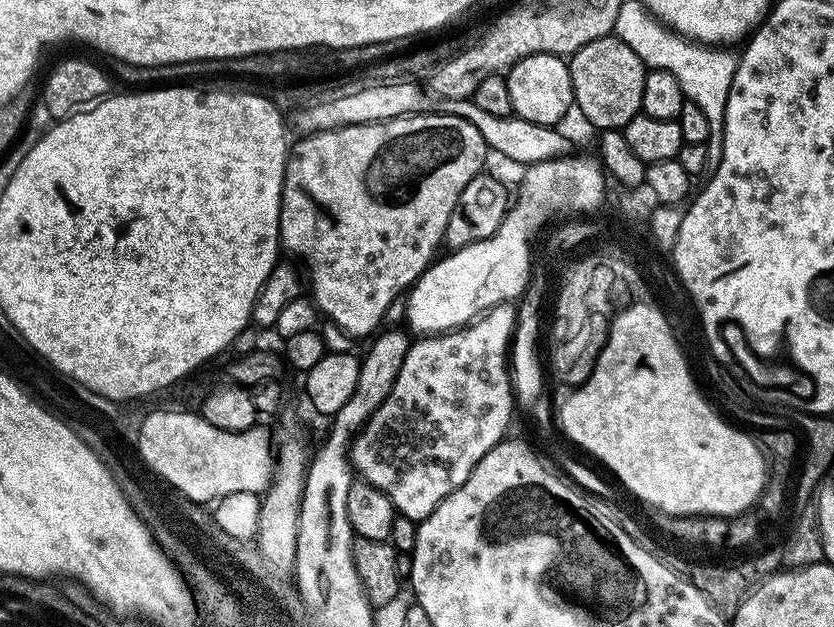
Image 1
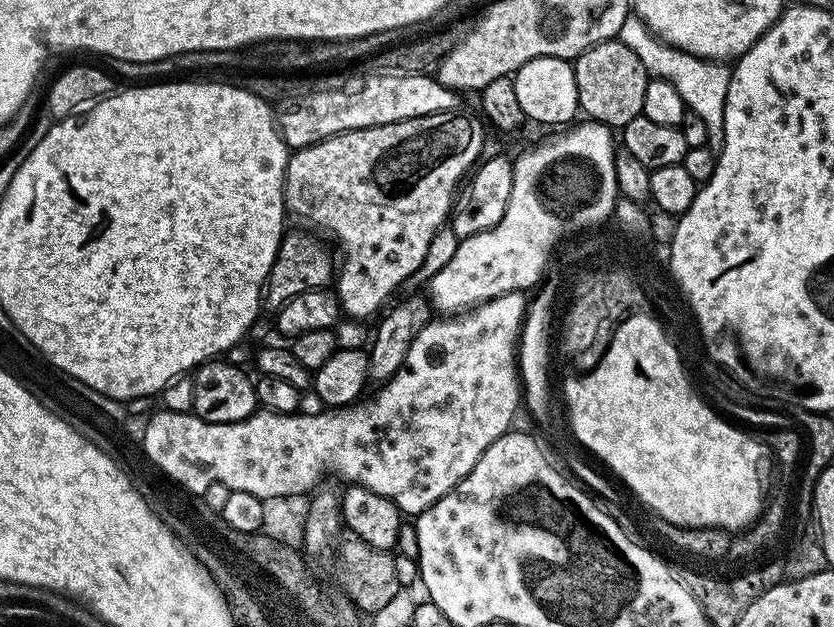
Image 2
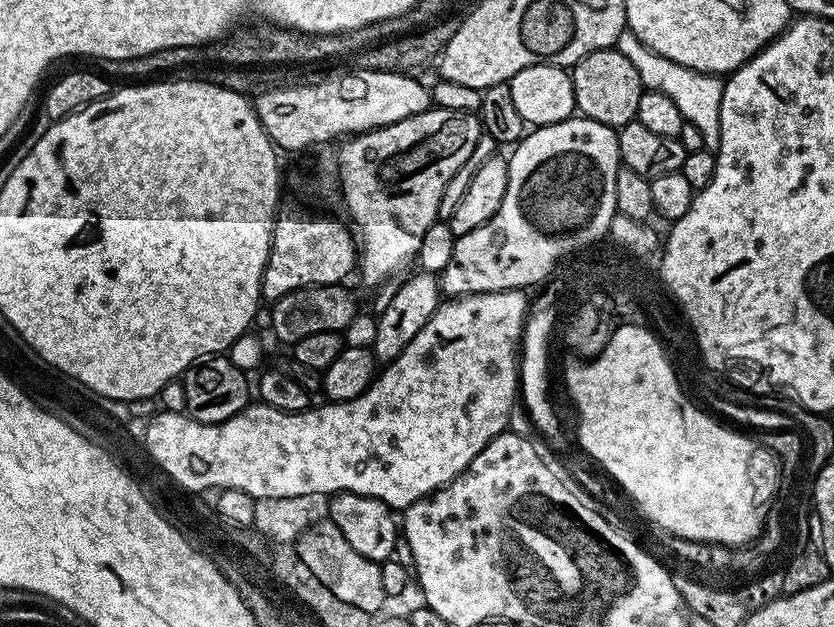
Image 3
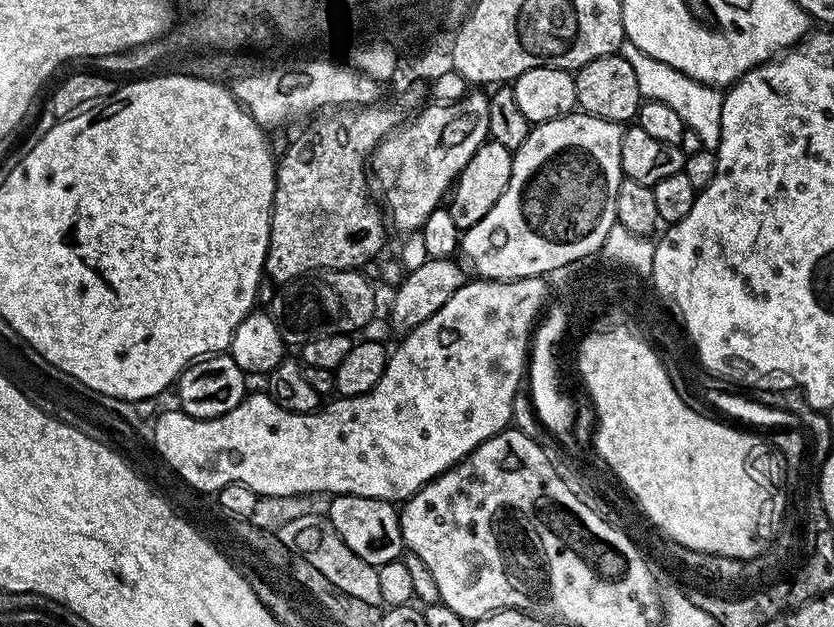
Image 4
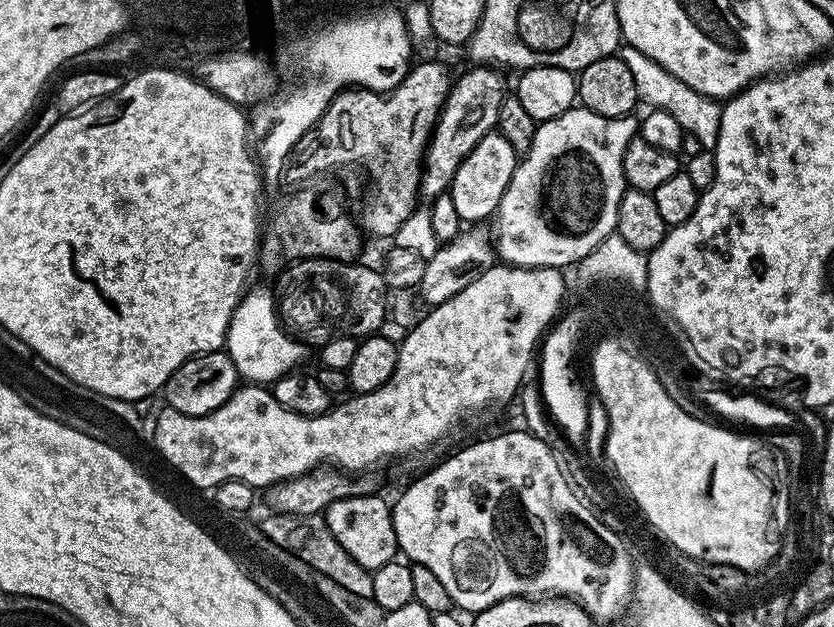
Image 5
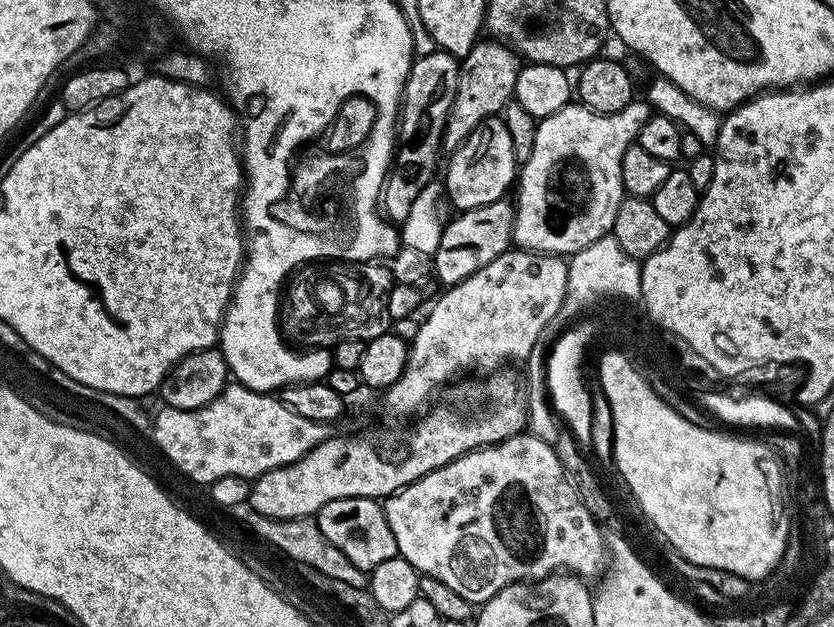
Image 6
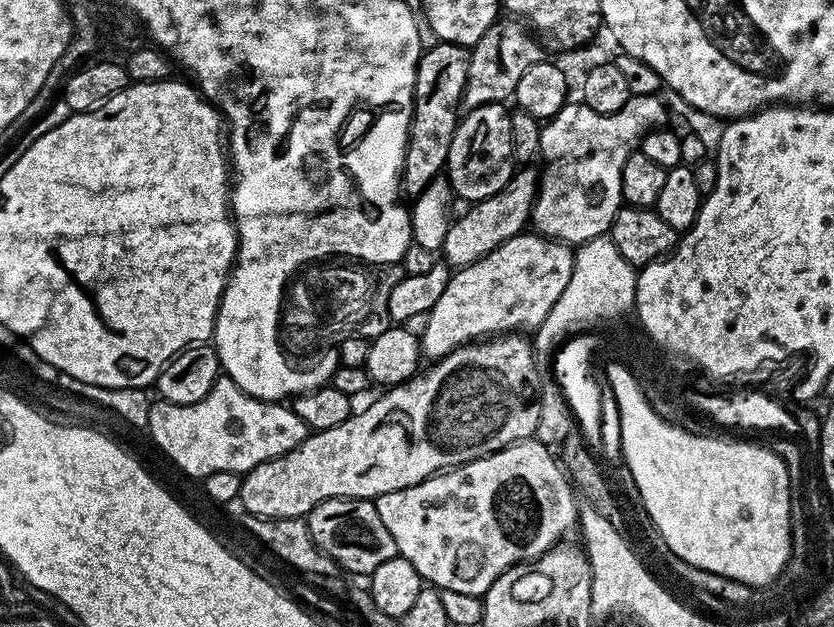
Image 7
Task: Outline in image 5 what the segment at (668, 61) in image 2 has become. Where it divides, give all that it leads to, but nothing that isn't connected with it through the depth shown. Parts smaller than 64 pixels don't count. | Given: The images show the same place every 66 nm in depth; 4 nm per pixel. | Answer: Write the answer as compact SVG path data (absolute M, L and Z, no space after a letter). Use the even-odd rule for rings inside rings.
M625 43L619 49L618 55L622 62L626 62L626 66L630 66L630 74L634 74L637 97L643 103L645 100L649 109L666 110L668 114L677 119L678 126L682 126L685 132L696 135L706 150L715 149L720 133L720 114L722 111L719 99L686 86L686 82L682 82L682 78L674 78L674 74L670 74L658 62L654 62L649 56L642 54L642 50L638 50L634 46Z

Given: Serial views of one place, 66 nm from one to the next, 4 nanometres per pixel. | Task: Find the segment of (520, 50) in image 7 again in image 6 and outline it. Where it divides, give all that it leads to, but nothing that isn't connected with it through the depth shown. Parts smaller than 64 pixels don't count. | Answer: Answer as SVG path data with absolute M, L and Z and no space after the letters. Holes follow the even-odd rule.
M496 38L481 39L460 60L460 77L456 83L456 97L449 108L445 124L443 147L451 150L460 145L488 116L503 113L505 104L513 99L522 67L515 48Z

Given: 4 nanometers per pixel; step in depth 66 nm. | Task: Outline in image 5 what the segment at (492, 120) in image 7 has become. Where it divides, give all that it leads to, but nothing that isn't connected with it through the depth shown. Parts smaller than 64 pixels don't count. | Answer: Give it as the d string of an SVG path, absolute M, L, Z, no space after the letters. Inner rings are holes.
M498 130L487 132L477 142L474 150L466 154L452 179L450 193L461 222L480 222L483 221L480 220L483 216L491 217L495 213L500 200L506 194L506 186L510 186L510 178L517 163L514 146L510 146L510 142L506 142L506 138Z

